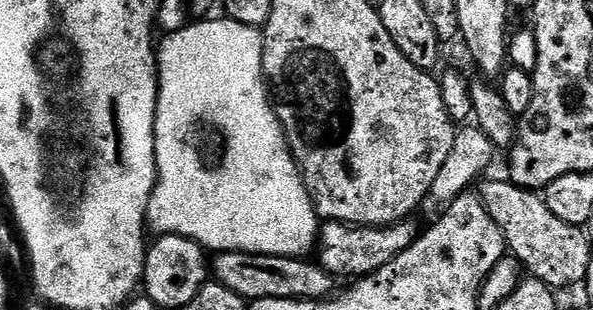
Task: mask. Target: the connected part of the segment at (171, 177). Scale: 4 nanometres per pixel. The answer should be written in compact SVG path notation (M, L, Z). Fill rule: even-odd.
M230 19L223 21L199 21L196 25L184 24L183 28L168 32L163 42L157 45L157 76L159 79L159 102L155 108L155 172L157 180L155 189L151 192L151 198L147 204L146 224L156 229L156 234L170 235L173 237L188 237L190 241L196 241L200 247L207 251L230 251L232 253L263 253L267 257L299 257L307 248L314 246L317 241L317 234L321 228L320 218L315 211L315 203L311 200L311 194L307 192L307 184L303 181L303 174L299 171L299 166L295 164L295 157L287 145L287 135L283 131L283 122L280 121L278 112L273 108L273 101L267 98L269 94L268 86L265 84L263 76L263 34L254 25L242 25Z

